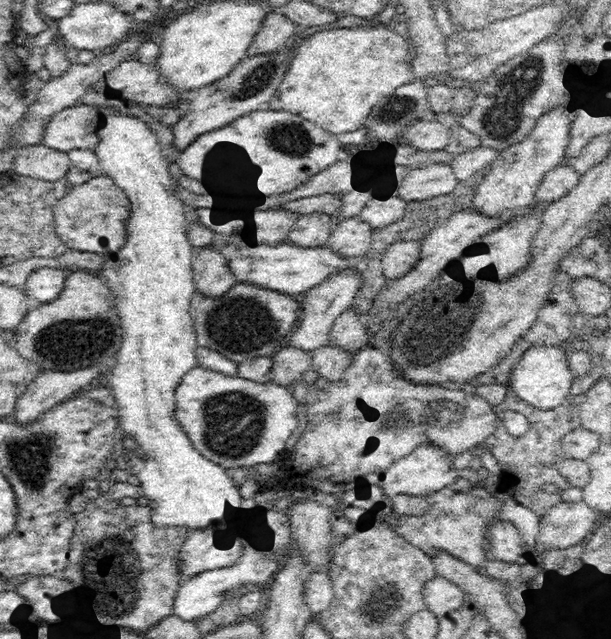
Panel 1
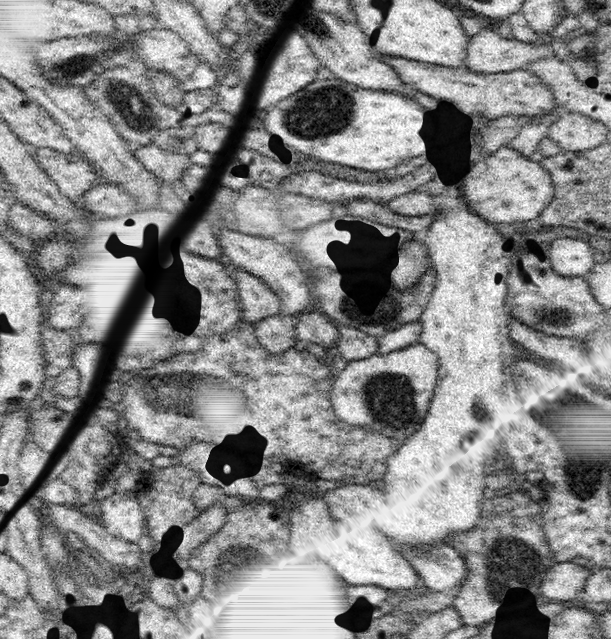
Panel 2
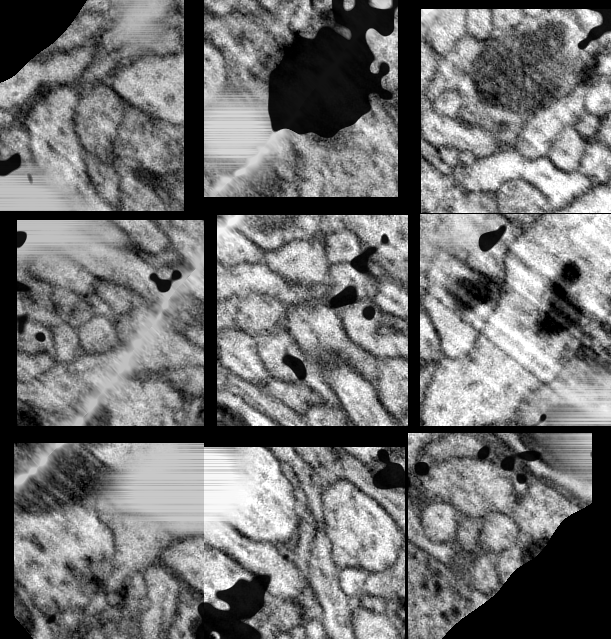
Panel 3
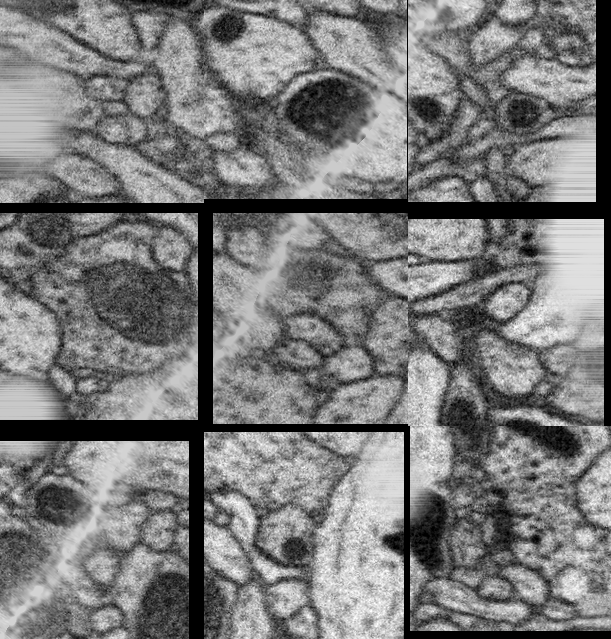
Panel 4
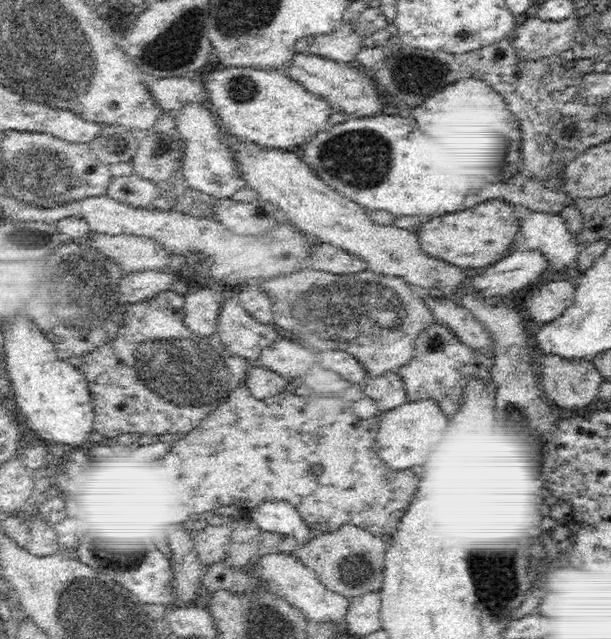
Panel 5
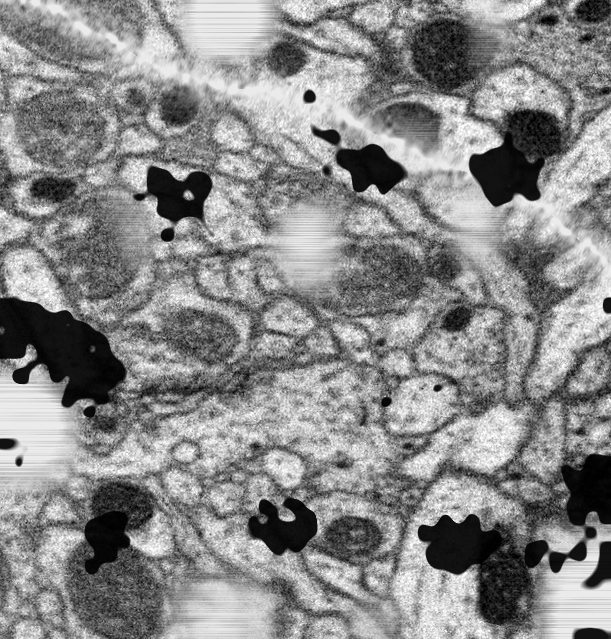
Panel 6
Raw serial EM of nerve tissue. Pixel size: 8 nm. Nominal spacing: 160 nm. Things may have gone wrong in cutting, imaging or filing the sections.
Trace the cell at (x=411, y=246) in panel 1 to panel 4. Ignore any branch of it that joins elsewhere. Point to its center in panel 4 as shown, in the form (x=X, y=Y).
(x=170, y=250)

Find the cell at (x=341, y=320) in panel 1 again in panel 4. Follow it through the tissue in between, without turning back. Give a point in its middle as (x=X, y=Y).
(x=233, y=289)

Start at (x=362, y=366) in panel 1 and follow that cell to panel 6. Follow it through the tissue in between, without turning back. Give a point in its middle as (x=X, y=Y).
(x=329, y=413)

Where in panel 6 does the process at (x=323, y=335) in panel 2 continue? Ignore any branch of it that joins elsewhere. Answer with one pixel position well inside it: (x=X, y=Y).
(x=285, y=316)

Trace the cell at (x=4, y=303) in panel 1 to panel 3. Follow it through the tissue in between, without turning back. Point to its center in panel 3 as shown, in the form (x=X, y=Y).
(x=498, y=532)

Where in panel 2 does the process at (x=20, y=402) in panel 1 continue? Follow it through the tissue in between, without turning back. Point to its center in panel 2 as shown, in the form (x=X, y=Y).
(x=571, y=353)

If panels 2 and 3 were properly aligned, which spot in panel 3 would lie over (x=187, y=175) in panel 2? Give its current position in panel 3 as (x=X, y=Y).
(x=118, y=291)

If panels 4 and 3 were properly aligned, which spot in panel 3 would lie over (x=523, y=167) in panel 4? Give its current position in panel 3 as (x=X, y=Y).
(x=371, y=618)

